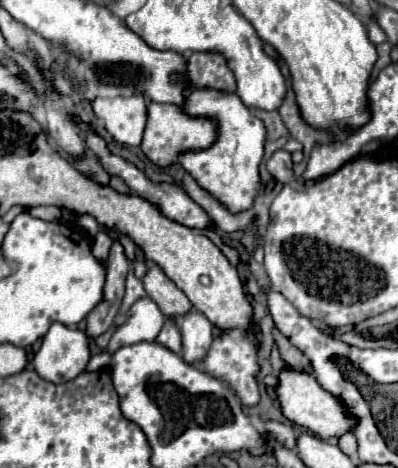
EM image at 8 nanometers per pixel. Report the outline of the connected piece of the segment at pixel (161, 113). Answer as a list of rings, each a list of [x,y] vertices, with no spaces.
[[[147,103],[147,127],[141,141],[141,151],[157,167],[171,167],[179,155],[187,151],[203,151],[217,139],[217,123],[211,117],[193,117],[183,111],[177,103]]]

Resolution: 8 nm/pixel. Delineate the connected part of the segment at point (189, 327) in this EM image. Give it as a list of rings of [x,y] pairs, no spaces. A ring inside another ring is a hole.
[[[189,311],[181,317],[181,333],[183,333],[183,361],[189,365],[199,365],[211,343],[213,343],[213,325],[199,311]]]

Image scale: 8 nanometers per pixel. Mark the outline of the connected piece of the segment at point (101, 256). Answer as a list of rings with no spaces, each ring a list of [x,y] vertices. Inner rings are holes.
[[[99,231],[95,241],[93,241],[93,255],[97,261],[105,263],[109,259],[109,251],[111,251],[111,245],[113,245],[113,239],[109,233],[105,231]]]

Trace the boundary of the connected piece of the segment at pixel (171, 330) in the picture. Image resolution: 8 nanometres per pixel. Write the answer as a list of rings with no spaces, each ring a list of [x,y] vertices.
[[[167,319],[167,321],[165,321],[165,325],[163,325],[157,341],[159,341],[161,345],[165,345],[167,349],[175,351],[175,353],[181,353],[181,333],[179,333],[179,329],[177,329],[175,319]]]

